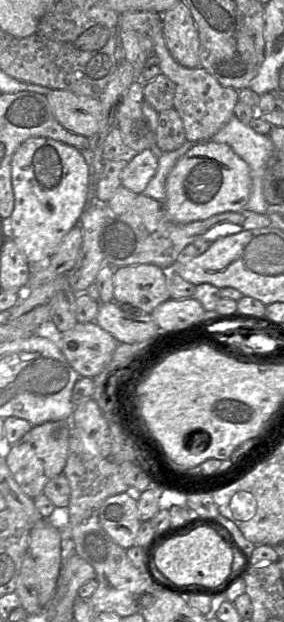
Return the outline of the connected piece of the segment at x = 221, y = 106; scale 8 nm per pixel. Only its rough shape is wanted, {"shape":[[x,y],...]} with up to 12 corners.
{"shape":[[167,48],[154,55],[175,84],[173,108],[186,140],[210,141],[234,116],[238,90],[201,66],[186,68]]}

